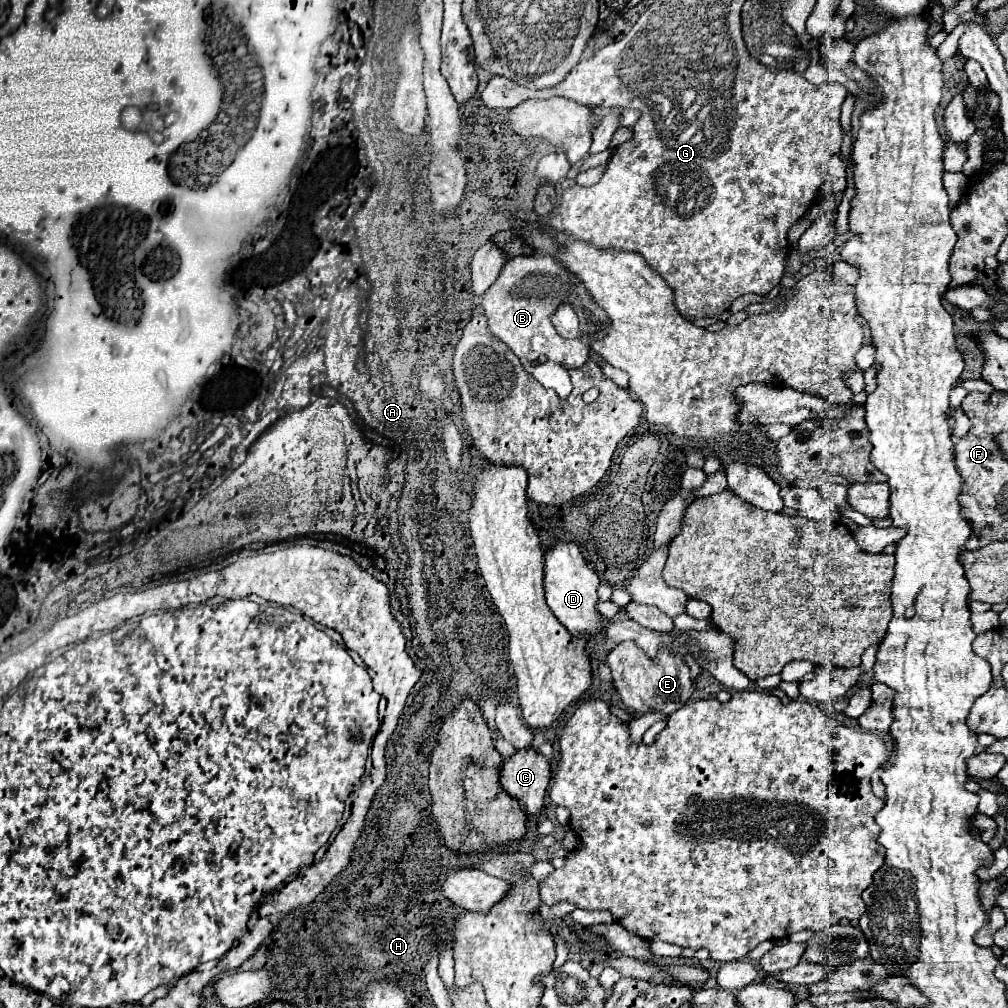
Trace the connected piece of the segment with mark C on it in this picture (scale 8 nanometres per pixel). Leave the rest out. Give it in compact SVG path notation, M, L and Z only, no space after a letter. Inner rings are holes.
M534 750L516 752L512 760L504 762L504 770L500 776L504 790L520 802L528 816L540 814L552 776L550 764L542 754Z

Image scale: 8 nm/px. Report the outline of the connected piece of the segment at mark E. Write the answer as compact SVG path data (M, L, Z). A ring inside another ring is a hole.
M624 642L608 654L606 662L612 670L616 692L620 694L624 706L634 714L662 712L668 716L682 708L694 692L690 668L680 656L668 654L668 650L662 650L654 660L650 660L638 646L632 646L632 642Z

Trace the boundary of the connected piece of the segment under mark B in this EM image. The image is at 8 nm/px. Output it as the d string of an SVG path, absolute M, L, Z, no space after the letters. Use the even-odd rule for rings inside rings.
M516 256L508 260L498 280L482 296L482 306L492 334L518 354L526 372L530 372L544 388L556 390L560 398L566 398L572 392L568 370L580 368L590 360L588 344L596 338L596 334L600 338L600 334L608 328L608 316L600 304L594 302L570 270L562 268L550 256ZM528 278L540 278L540 294L528 294ZM544 286L548 286L548 294L544 294ZM562 300L572 304L580 318L580 336L574 340L562 338L552 324L552 316ZM542 356L548 360L542 360Z

